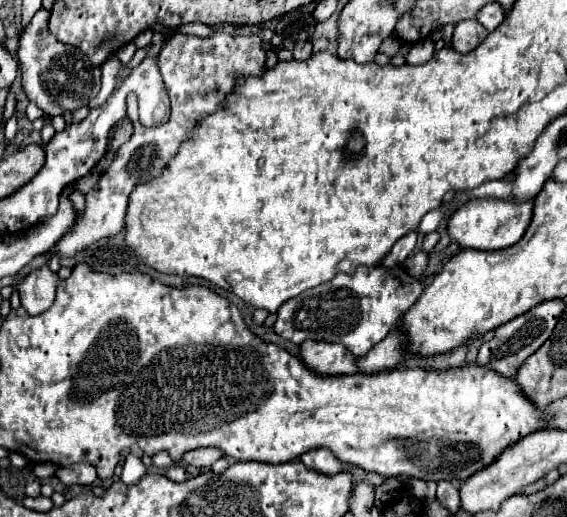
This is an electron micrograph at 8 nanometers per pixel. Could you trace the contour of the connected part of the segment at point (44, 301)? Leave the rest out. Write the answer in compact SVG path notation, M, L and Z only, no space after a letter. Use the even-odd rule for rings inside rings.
M37 268L19 284L21 306L27 314L37 316L53 304L57 282L59 278L49 268Z

